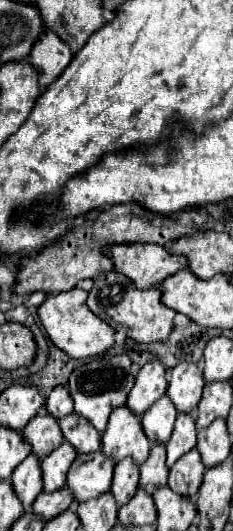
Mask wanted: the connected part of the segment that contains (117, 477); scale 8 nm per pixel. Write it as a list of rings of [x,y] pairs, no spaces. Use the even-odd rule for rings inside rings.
[[[121,460],[115,464],[115,474],[113,474],[113,484],[111,492],[117,500],[117,506],[125,506],[137,492],[139,486],[139,468],[131,464],[131,460]]]

